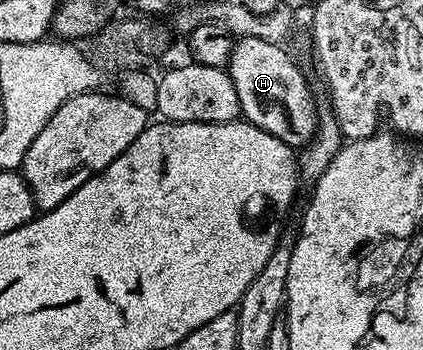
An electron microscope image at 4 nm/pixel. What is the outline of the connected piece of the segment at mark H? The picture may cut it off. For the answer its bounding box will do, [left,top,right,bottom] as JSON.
[226,38,318,148]

